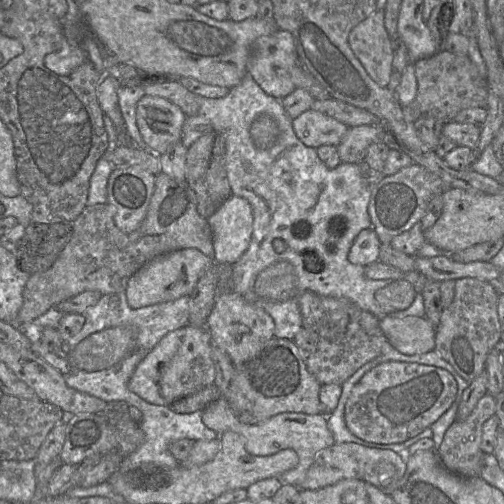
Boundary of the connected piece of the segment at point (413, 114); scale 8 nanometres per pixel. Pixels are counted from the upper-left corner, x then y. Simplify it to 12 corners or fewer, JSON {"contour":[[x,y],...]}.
{"contour":[[444,50],[414,63],[414,123],[447,123],[486,108],[489,86],[468,55]]}

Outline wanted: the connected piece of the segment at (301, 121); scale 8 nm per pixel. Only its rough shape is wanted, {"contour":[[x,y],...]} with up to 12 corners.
{"contour":[[313,109],[293,119],[298,139],[337,147],[349,130]]}

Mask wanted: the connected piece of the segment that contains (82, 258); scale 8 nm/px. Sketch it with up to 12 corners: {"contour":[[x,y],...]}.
{"contour":[[158,174],[130,234],[109,203],[86,206],[52,267],[28,280],[14,323],[85,291],[126,292],[158,256],[214,259],[187,182]]}

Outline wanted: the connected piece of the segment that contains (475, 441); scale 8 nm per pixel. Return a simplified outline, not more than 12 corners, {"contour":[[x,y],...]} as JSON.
{"contour":[[484,395],[463,421],[455,420],[436,449],[443,466],[479,477],[483,424],[496,400]]}

